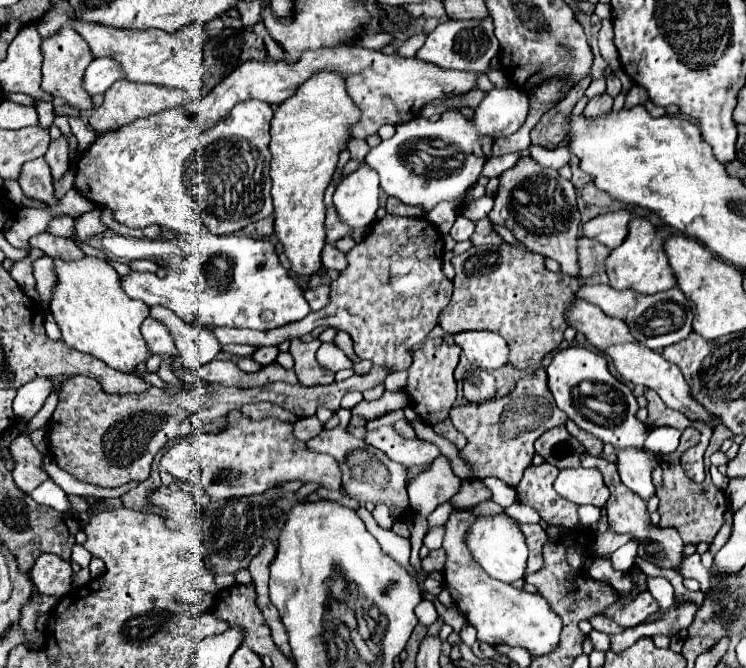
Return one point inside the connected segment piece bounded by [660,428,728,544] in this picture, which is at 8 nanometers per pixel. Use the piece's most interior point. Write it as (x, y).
(697, 511)

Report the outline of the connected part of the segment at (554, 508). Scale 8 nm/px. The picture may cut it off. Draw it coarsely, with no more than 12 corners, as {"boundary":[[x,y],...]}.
{"boundary":[[528,466],[518,500],[548,524],[578,526],[578,506],[562,500],[552,484],[558,468]]}

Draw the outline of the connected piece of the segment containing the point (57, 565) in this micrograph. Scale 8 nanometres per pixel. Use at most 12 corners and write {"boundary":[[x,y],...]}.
{"boundary":[[42,554],[30,578],[38,592],[62,598],[72,590],[72,566]]}

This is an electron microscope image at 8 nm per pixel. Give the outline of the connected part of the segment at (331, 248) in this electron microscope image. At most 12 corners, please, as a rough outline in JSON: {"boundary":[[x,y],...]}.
{"boundary":[[326,244],[322,250],[324,268],[346,268],[346,254],[334,244]]}

